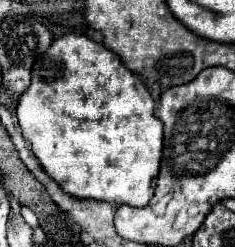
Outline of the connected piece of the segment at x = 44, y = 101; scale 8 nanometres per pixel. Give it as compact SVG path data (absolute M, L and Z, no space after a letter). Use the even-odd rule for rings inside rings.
M69 33L55 39L31 71L31 85L17 101L17 119L41 167L71 197L91 197L131 207L145 207L151 201L163 155L163 123L155 117L155 101L147 87L125 67L117 53L87 35Z

